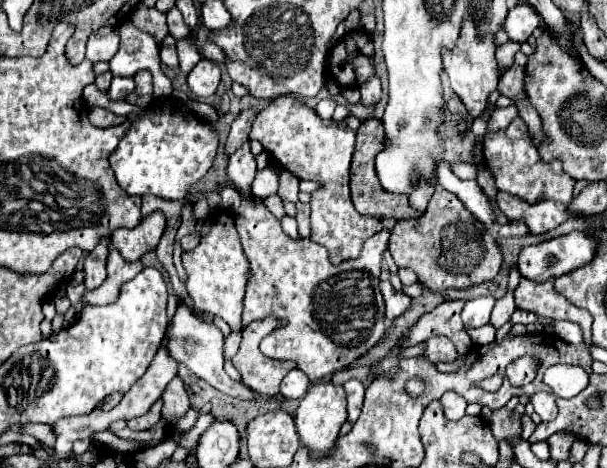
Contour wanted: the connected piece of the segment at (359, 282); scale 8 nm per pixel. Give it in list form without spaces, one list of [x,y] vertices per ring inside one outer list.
[[[242,201],[238,207],[236,229],[252,265],[242,327],[246,329],[262,317],[284,321],[284,325],[262,339],[260,351],[264,355],[296,361],[308,379],[318,379],[318,375],[332,375],[334,365],[350,365],[380,341],[386,331],[386,315],[378,285],[382,257],[388,249],[388,229],[382,229],[364,243],[358,261],[344,261],[344,265],[332,265],[328,251],[310,239],[294,241],[286,237],[278,219],[266,207],[258,207],[252,201]]]

